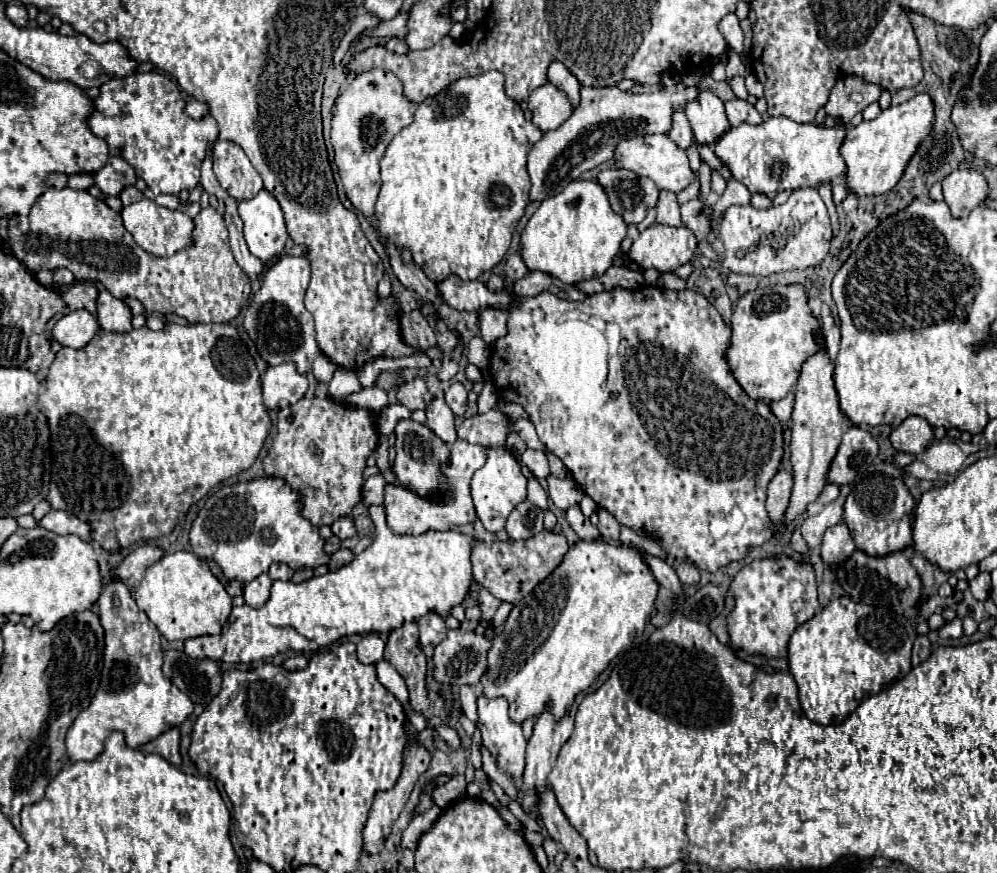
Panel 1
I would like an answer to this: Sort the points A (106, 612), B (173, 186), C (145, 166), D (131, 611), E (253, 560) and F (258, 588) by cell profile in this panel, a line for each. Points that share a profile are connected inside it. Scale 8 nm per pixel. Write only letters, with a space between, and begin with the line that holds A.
A D
B C
E
F

